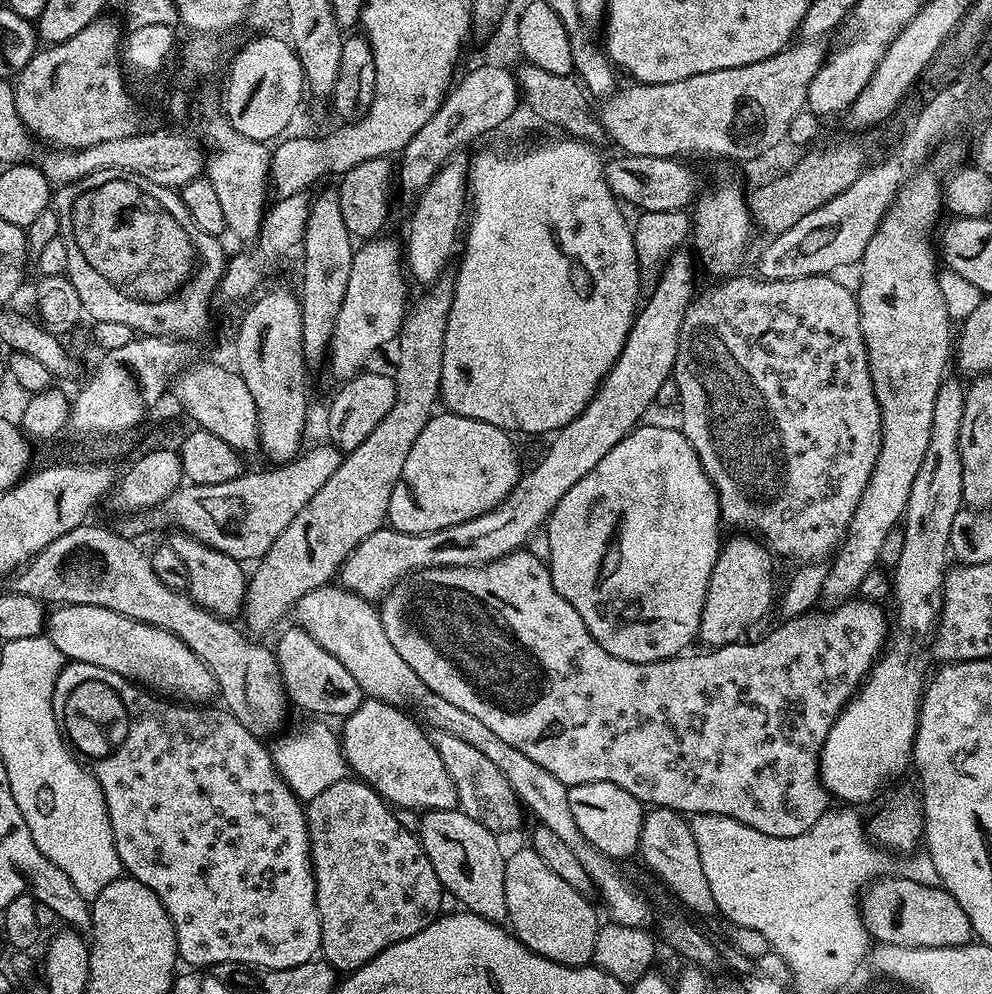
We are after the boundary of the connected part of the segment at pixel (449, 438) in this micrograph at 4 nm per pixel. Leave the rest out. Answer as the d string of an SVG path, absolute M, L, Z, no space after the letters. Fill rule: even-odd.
M447 410L441 413L441 416L440 413L433 415L422 434L418 434L418 442L410 446L406 466L402 466L402 478L398 486L394 486L394 494L390 494L387 523L399 532L426 534L470 522L470 518L478 518L484 512L498 507L521 478L520 460L516 457L516 448L512 445L511 438L508 437L511 435L505 429Z

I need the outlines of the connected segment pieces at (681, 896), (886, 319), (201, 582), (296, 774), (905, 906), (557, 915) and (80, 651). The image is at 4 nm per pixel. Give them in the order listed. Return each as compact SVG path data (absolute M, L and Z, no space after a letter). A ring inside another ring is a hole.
M671 808L651 809L644 817L639 853L640 858L643 858L659 880L690 911L702 916L714 916L717 913L714 894L707 885L706 874L702 873L701 859L698 858L692 827L681 813Z
M917 174L912 177L912 179L908 180L904 184L900 185L900 189L898 190L898 194L894 198L894 202L888 208L888 213L882 218L882 222L878 226L878 230L874 234L874 238L870 238L870 246L866 246L866 250L864 251L863 258L860 259L860 263L858 265L858 271L860 271L860 288L857 287L855 289L856 294L856 303L860 305L860 329L862 330L862 338L864 339L864 345L866 346L866 350L868 351L868 365L870 366L870 374L872 375L872 385L874 386L874 394L878 398L878 406L880 407L880 417L882 418L882 430L880 431L880 453L876 456L876 461L874 462L874 466L872 467L872 472L868 476L868 481L865 482L864 487L860 489L860 498L856 502L856 512L852 516L852 520L848 524L848 527L844 533L843 541L839 548L836 549L834 555L831 557L830 563L827 565L828 573L826 574L826 578L824 579L824 591L822 593L823 603L828 603L828 606L835 606L838 604L844 603L846 600L851 600L853 597L859 593L860 587L862 586L862 578L866 578L866 574L870 574L877 567L876 564L880 560L880 555L884 552L884 543L888 540L888 535L891 534L892 531L897 531L898 525L903 521L904 512L908 508L908 499L910 498L910 486L914 482L914 478L918 474L918 470L922 466L922 458L926 458L926 446L930 446L930 430L934 426L934 398L938 398L938 390L940 389L940 383L946 379L946 372L944 372L944 367L947 364L950 364L950 357L954 352L954 324L952 328L952 320L948 317L948 304L944 301L944 292L940 289L940 280L936 277L936 264L938 268L938 252L934 247L934 232L932 236L932 227L936 224L936 219L940 216L940 208L945 207L944 203L944 193L942 191L942 180L939 180L936 176L923 176L923 174Z
M179 530L173 531L171 534L173 536L167 537L166 542L172 547L174 554L178 554L178 558L182 558L183 564L186 565L188 595L215 616L239 617L244 606L244 593L248 591L245 565L241 561L222 554L222 550L214 550L209 544L190 534Z
M312 722L301 732L292 732L284 736L276 744L276 749L271 749L273 763L281 778L290 786L290 790L301 800L307 802L318 798L322 790L334 786L334 782L345 779L350 769L344 752L340 749L337 733L327 728L327 723Z
M892 875L873 880L859 901L860 914L873 941L911 948L949 948L973 943L972 923L966 910L943 886L931 888L909 880L907 875Z
M530 846L520 848L504 861L504 881L506 882L507 923L516 937L534 954L550 958L562 966L582 968L593 963L594 942L602 920L596 917L589 897L574 890Z
M62 604L47 613L46 635L69 661L77 660L90 666L102 666L102 670L114 670L114 674L122 674L173 702L208 706L217 699L214 674L210 674L202 658L198 658L198 654L194 654L194 650L190 650L190 646L170 630L138 622L102 606Z

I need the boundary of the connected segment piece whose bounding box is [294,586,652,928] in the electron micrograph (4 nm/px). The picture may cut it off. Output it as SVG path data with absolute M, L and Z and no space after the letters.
M325 586L310 590L296 603L294 616L295 623L304 628L322 646L322 650L330 650L350 674L354 674L354 682L363 690L365 697L373 700L385 700L387 704L397 706L409 706L420 708L420 712L433 724L433 729L454 734L454 738L462 738L462 742L467 742L469 746L474 746L474 750L482 750L498 770L510 782L510 786L516 791L521 805L529 813L532 812L537 817L539 823L545 824L566 846L570 846L574 858L582 862L582 870L592 880L593 889L600 891L600 900L608 907L607 919L614 924L630 926L631 928L644 928L647 920L652 916L652 908L648 905L648 900L640 892L632 889L632 884L620 872L615 872L613 861L608 857L600 855L595 848L592 848L588 839L578 830L578 825L574 823L574 814L570 811L570 798L568 797L569 785L564 784L550 770L538 766L531 758L526 758L522 750L514 750L510 742L502 742L494 730L490 730L485 724L474 718L466 710L459 706L453 706L451 702L446 702L438 694L434 694L410 666L406 666L406 661L402 659L402 654L390 646L390 638L386 638L386 626L382 626L382 618L377 605L370 600L363 600L358 594L348 591L343 586Z

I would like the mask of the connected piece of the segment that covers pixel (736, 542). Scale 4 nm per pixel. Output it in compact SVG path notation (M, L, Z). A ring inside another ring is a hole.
M748 534L727 537L726 543L721 547L718 558L714 562L714 570L710 574L710 582L704 599L704 609L700 615L699 643L704 643L709 649L721 648L723 644L734 644L741 639L740 636L747 628L752 628L768 611L773 611L774 594L772 598L772 563L774 557L759 539Z

